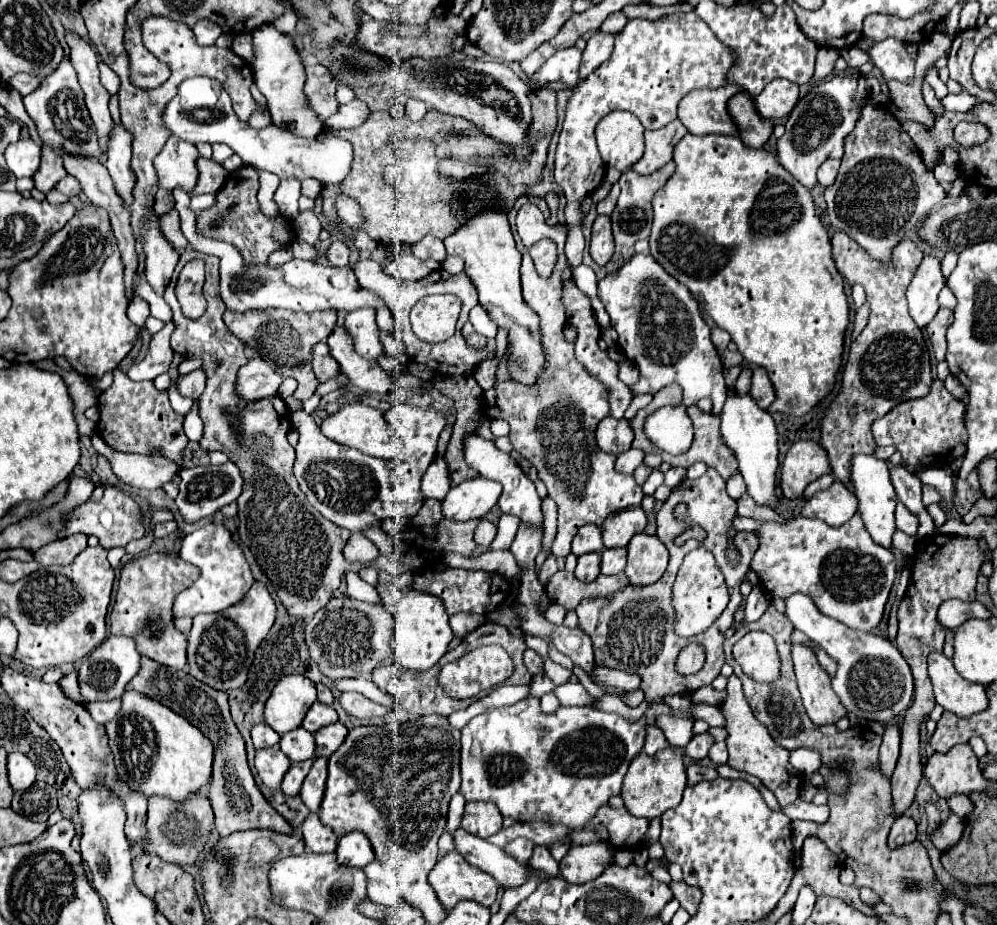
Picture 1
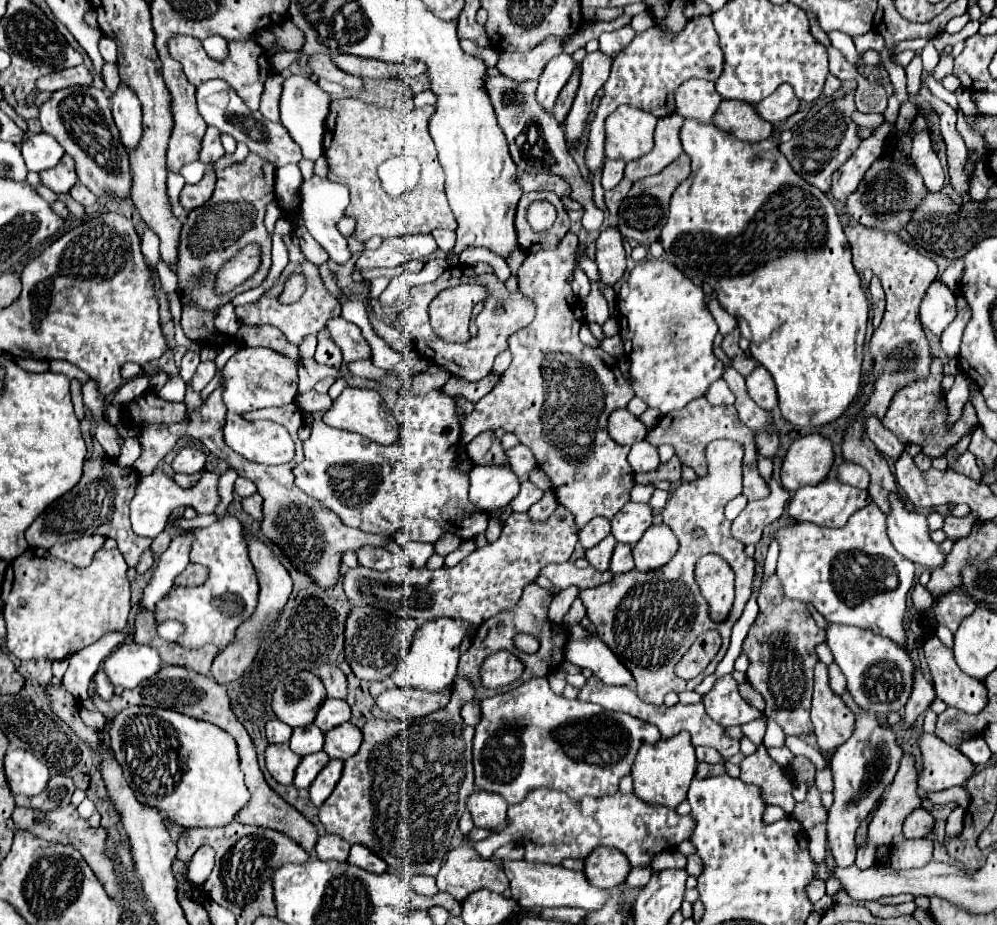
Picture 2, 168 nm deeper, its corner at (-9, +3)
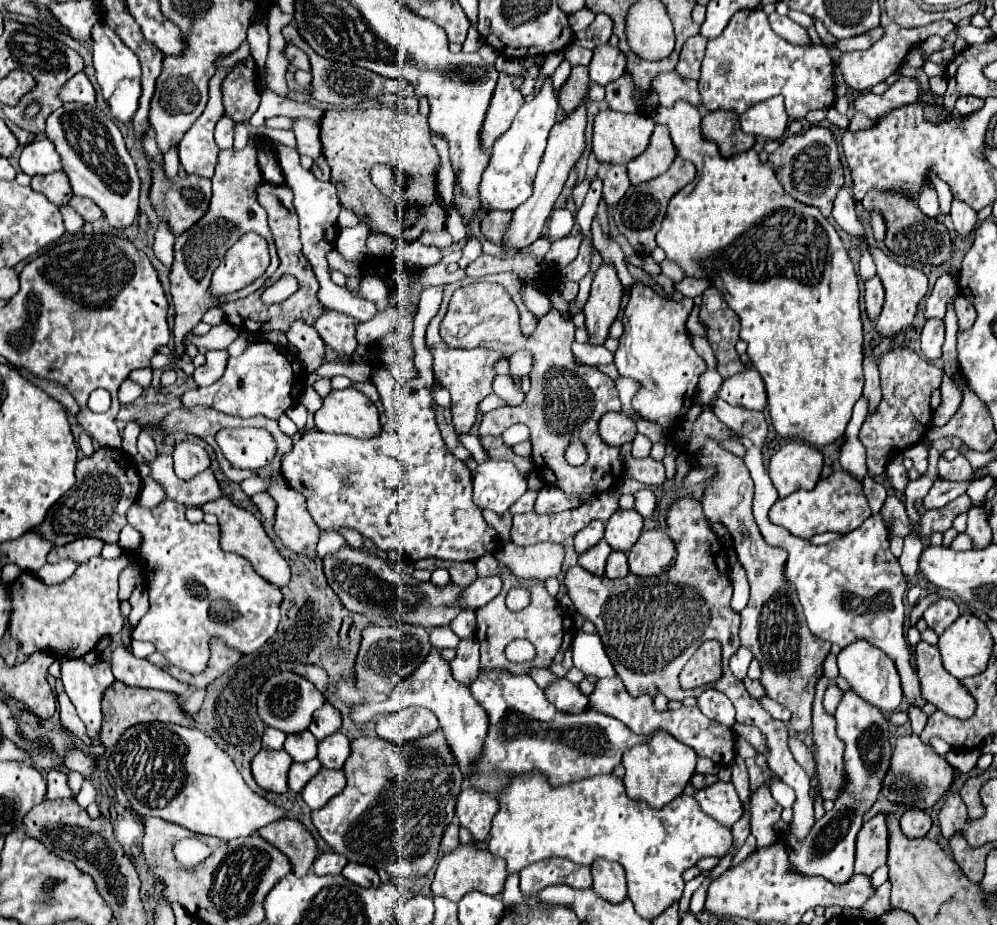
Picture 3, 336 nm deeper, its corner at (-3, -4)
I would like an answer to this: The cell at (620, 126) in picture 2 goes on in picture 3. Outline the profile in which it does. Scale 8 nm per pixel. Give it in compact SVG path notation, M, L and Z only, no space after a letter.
M603 110L597 114L595 124L593 124L593 154L597 156L599 162L609 162L609 164L627 164L641 156L645 148L649 146L649 138L653 132L653 118L645 116L641 112L635 114L621 114L613 110Z

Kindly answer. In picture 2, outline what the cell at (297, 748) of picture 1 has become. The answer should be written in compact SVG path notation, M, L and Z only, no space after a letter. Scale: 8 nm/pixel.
M309 725L309 727L303 727L303 729L293 729L293 737L289 741L291 749L305 757L305 755L311 755L311 753L319 753L323 749L323 731L319 731L319 727L315 725Z

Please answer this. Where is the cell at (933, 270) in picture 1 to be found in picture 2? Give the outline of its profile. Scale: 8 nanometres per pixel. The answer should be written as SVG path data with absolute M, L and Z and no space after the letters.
M933 281L923 303L921 303L921 323L933 335L941 335L943 329L955 319L955 295L941 283Z

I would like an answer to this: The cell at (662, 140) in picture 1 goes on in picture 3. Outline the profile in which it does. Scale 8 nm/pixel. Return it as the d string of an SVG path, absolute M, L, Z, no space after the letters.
M657 124L647 150L627 164L631 184L641 184L661 176L671 166L675 156L677 152L671 142L669 128L665 124Z

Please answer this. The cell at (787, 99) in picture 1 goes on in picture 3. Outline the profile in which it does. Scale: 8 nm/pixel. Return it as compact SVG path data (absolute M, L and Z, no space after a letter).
M773 96L765 102L755 104L747 112L743 112L739 120L743 132L763 136L769 140L779 140L789 124L789 116L785 112L781 96Z

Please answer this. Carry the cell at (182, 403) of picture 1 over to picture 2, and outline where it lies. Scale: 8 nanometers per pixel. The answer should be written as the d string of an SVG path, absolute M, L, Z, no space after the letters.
M188 350L181 361L179 368L180 376L185 381L186 384L190 383L193 373L197 370L197 365L200 364L200 353L193 353L193 351Z

